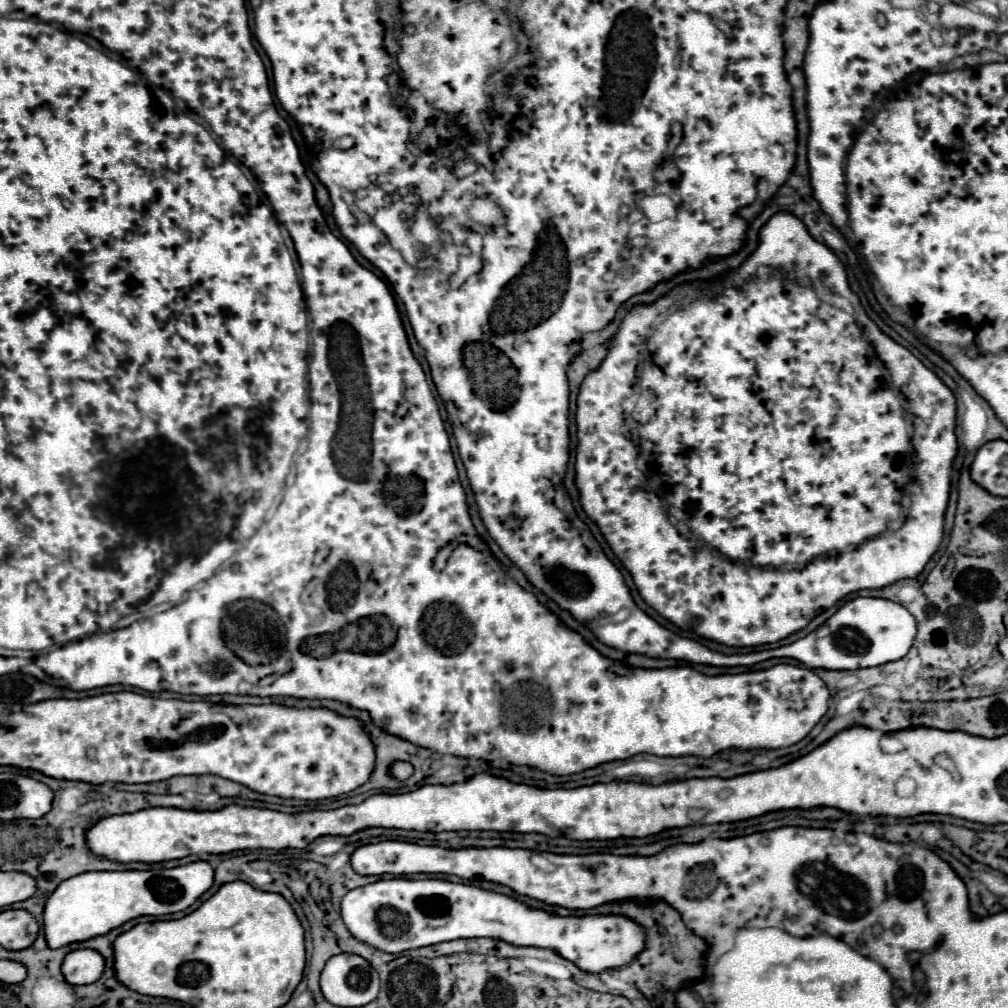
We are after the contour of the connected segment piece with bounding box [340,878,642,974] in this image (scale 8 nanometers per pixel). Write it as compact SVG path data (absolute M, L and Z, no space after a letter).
M390 878L378 880L374 884L366 884L350 890L342 898L342 920L350 934L382 952L400 954L404 950L432 946L458 938L506 938L506 942L514 942L516 946L538 946L556 950L560 956L574 962L578 968L586 972L602 972L608 968L618 968L622 962L628 962L642 950L642 930L634 926L628 918L622 916L554 916L544 910L532 910L510 896L496 894L490 890L482 890L468 884L454 884L448 880L406 880L406 878Z

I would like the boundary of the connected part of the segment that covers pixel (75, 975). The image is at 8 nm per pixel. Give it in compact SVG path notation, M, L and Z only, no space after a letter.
M72 950L62 962L62 976L68 984L92 984L104 972L104 958L96 950Z

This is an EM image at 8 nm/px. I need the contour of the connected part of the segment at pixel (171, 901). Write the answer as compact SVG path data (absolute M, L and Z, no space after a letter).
M192 862L170 870L124 870L84 872L62 882L44 904L44 934L50 948L84 942L122 926L138 916L164 916L186 910L214 882L208 862Z

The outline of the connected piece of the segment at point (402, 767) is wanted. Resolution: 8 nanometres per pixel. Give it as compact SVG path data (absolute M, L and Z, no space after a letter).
M398 760L398 762L394 762L392 766L390 766L390 776L392 778L396 778L396 780L408 780L410 776L412 776L412 772L414 772L414 766L410 764L410 762L402 762L402 760Z

